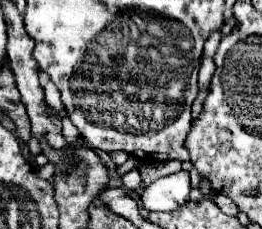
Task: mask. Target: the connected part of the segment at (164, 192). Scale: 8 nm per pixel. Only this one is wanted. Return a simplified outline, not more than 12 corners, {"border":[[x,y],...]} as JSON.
{"border":[[178,171],[142,193],[148,211],[174,211],[188,201],[190,175]]}

